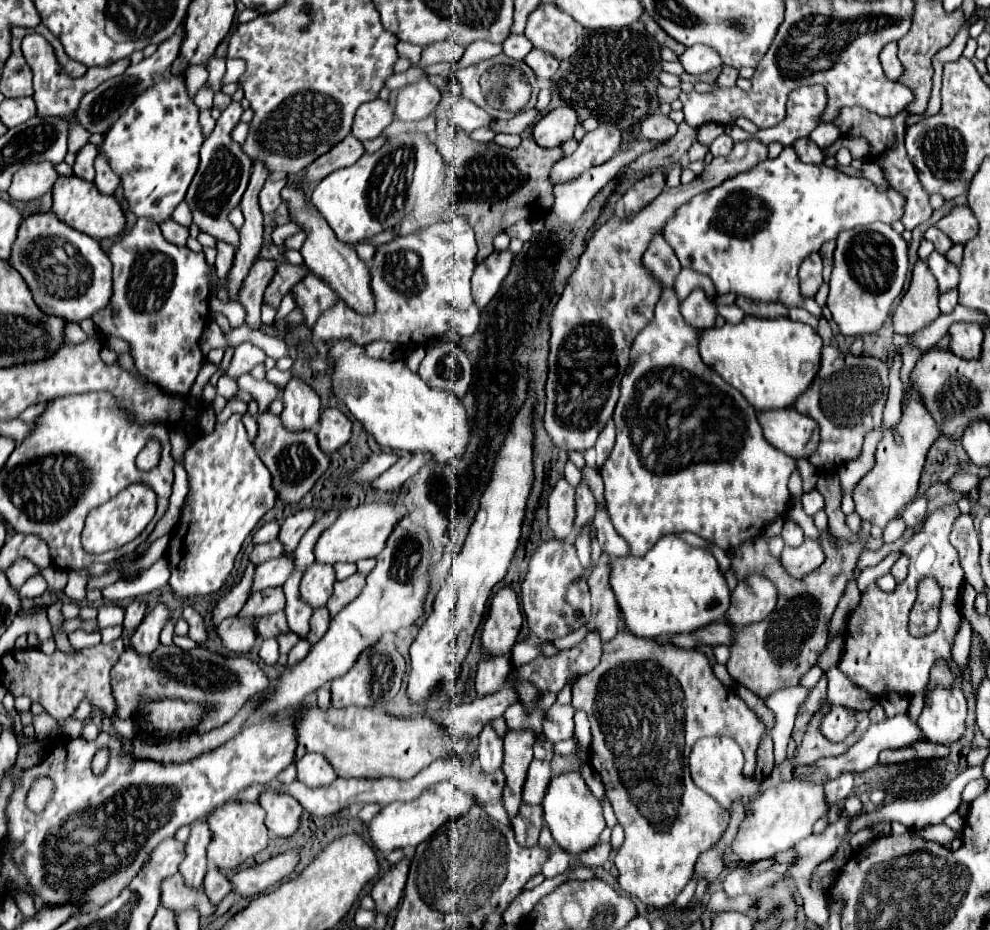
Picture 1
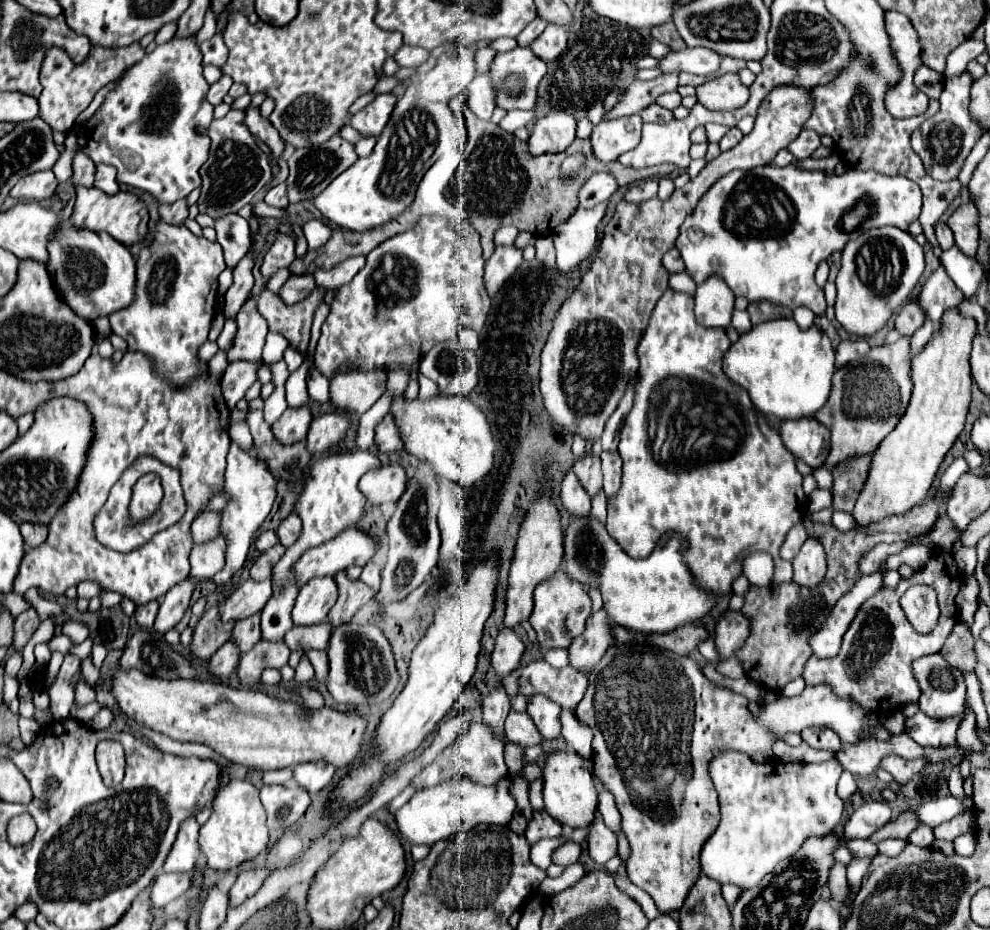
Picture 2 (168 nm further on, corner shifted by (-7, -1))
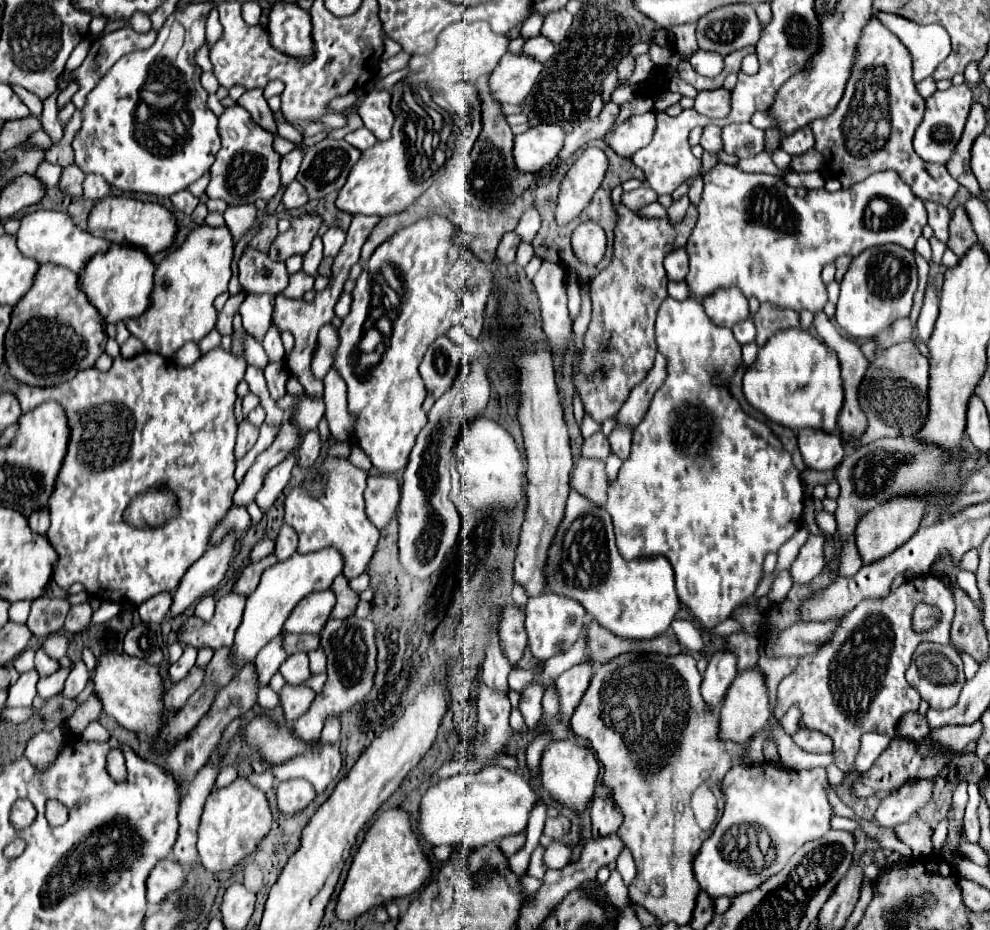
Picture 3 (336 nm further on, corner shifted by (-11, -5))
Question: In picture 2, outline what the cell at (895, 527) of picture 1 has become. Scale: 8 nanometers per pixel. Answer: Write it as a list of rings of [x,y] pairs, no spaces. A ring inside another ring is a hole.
[[[951,492],[945,496],[933,496],[921,506],[915,506],[911,512],[903,516],[889,516],[877,524],[855,528],[849,532],[839,532],[833,524],[817,524],[809,516],[805,516],[803,524],[807,528],[807,534],[817,538],[827,554],[827,574],[823,582],[817,588],[805,588],[795,582],[789,584],[771,584],[765,588],[751,586],[745,594],[745,606],[743,614],[749,618],[751,634],[745,640],[743,648],[737,652],[737,658],[743,662],[745,674],[759,682],[759,678],[769,678],[765,688],[779,692],[787,682],[793,678],[799,678],[803,672],[805,662],[811,658],[811,648],[807,644],[809,636],[819,628],[819,624],[825,620],[827,612],[835,606],[835,602],[851,590],[855,584],[857,572],[859,572],[859,558],[871,550],[877,542],[899,542],[909,540],[913,536],[925,534],[933,528],[933,524],[939,518],[939,506],[941,502],[947,502],[951,498]]]

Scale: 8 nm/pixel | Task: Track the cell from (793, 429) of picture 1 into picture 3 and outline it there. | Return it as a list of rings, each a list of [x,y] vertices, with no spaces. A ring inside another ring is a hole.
[[[801,428],[797,430],[797,444],[807,468],[817,472],[835,470],[845,456],[841,438],[833,432],[829,434],[829,432],[815,432],[815,428]]]

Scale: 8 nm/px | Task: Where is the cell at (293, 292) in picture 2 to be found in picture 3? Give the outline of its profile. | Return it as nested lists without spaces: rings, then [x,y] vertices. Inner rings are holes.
[[[247,248],[239,260],[239,282],[247,292],[277,296],[287,288],[289,274],[283,262],[273,262],[267,254]]]

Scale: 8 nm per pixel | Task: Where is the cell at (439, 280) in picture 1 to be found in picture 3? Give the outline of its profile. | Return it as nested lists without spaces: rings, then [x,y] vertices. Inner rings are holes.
[[[429,216],[385,240],[365,262],[351,294],[351,312],[337,328],[339,346],[333,352],[333,368],[343,376],[349,388],[349,410],[357,414],[355,440],[383,474],[393,474],[407,466],[415,438],[427,424],[427,412],[423,410],[427,390],[417,370],[427,348],[455,324],[463,324],[473,338],[481,334],[485,324],[493,274],[471,248],[455,242],[455,232],[455,224],[445,216]]]

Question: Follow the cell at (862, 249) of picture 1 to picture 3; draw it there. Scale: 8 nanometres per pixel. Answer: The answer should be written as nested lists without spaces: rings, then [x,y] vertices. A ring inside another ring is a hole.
[[[899,244],[867,248],[853,258],[847,274],[841,280],[837,324],[851,338],[873,338],[889,328],[897,318],[909,316],[917,284],[919,280],[913,250],[907,250]]]

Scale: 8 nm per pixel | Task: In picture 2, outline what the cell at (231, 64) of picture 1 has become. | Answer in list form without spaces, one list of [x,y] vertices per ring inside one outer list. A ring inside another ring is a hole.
[[[221,76],[217,82],[213,82],[211,84],[211,88],[209,88],[209,102],[211,104],[221,104],[223,102],[223,96],[227,94],[227,90],[231,88],[231,78],[227,78],[227,76]]]

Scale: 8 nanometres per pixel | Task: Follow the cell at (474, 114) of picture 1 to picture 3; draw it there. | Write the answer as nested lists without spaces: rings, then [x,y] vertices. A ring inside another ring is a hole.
[[[505,54],[489,76],[491,96],[499,104],[521,104],[535,84],[543,64],[521,54]]]

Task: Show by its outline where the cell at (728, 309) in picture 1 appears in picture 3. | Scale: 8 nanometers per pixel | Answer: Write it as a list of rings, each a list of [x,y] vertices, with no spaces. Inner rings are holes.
[[[747,318],[739,324],[733,326],[733,334],[735,334],[735,340],[739,344],[749,344],[755,340],[755,324],[753,324],[753,318]]]

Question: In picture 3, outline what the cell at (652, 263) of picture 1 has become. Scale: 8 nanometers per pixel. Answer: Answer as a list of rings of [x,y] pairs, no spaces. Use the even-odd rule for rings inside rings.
[[[681,248],[681,250],[675,250],[671,252],[667,258],[665,258],[665,270],[667,270],[667,276],[669,280],[675,280],[675,282],[681,282],[685,280],[687,276],[687,252]]]

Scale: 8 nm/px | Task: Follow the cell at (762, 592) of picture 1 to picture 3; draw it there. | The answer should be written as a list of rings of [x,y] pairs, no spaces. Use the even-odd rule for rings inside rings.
[[[729,648],[717,650],[709,660],[709,666],[703,674],[703,684],[701,684],[701,694],[709,708],[715,708],[715,710],[721,708],[725,692],[733,682],[735,674],[737,674],[737,656]]]

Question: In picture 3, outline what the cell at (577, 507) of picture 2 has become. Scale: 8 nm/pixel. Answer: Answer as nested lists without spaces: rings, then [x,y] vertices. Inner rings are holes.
[[[581,458],[571,474],[571,488],[591,500],[595,506],[603,508],[607,502],[607,476],[605,464],[599,460]]]

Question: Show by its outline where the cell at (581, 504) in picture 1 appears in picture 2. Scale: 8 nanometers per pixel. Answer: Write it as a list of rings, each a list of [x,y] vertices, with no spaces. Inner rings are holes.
[[[585,452],[583,456],[577,458],[573,470],[579,476],[579,482],[583,484],[583,488],[591,496],[595,496],[595,492],[603,486],[603,472],[599,464],[599,456],[595,456],[593,452]]]

